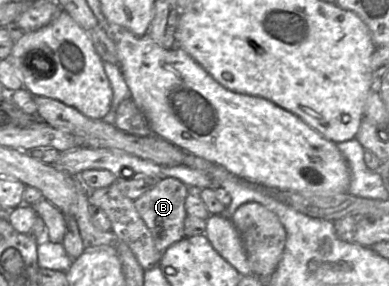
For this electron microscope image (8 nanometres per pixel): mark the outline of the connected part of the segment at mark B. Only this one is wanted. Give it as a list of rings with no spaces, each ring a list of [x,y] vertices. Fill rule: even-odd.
[[[164,177],[149,191],[134,200],[134,205],[146,226],[152,233],[155,245],[165,251],[172,244],[186,237],[184,221],[187,217],[185,200],[190,188],[174,177]]]

